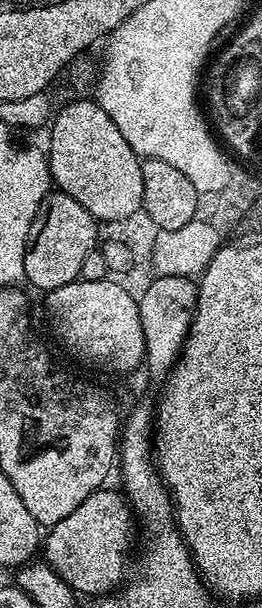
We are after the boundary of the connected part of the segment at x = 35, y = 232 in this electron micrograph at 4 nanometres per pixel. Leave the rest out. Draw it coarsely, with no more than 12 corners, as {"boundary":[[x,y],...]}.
{"boundary":[[53,189],[30,224],[27,285],[77,281],[98,223]]}

